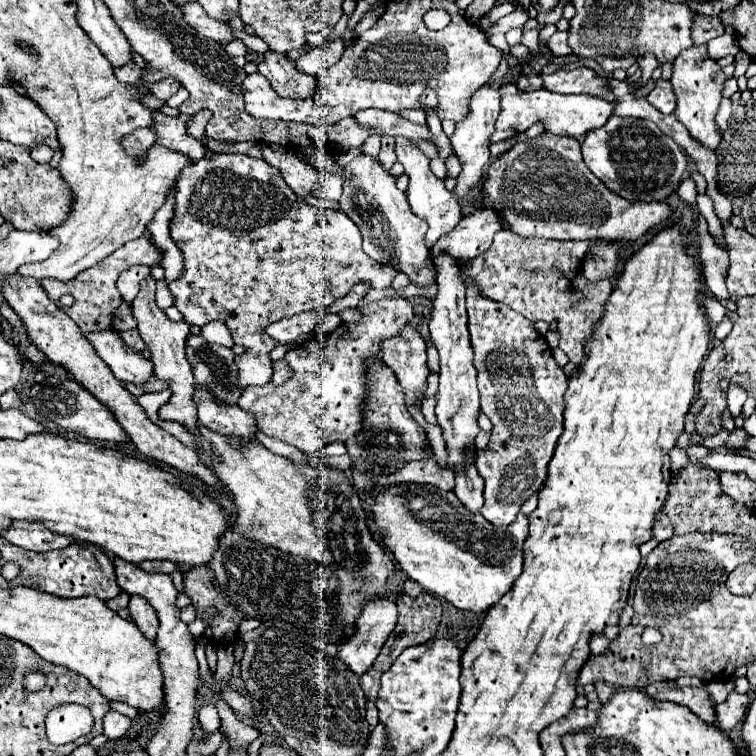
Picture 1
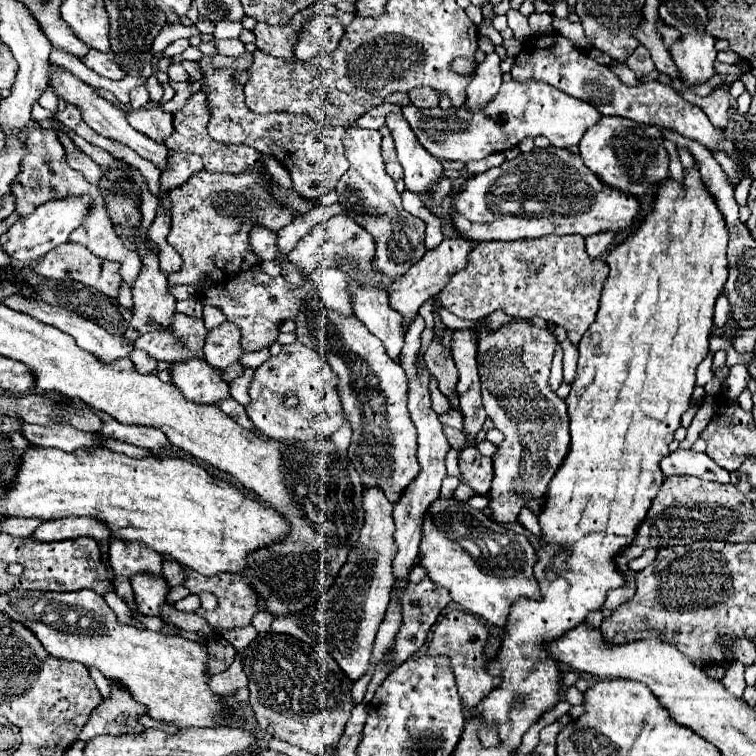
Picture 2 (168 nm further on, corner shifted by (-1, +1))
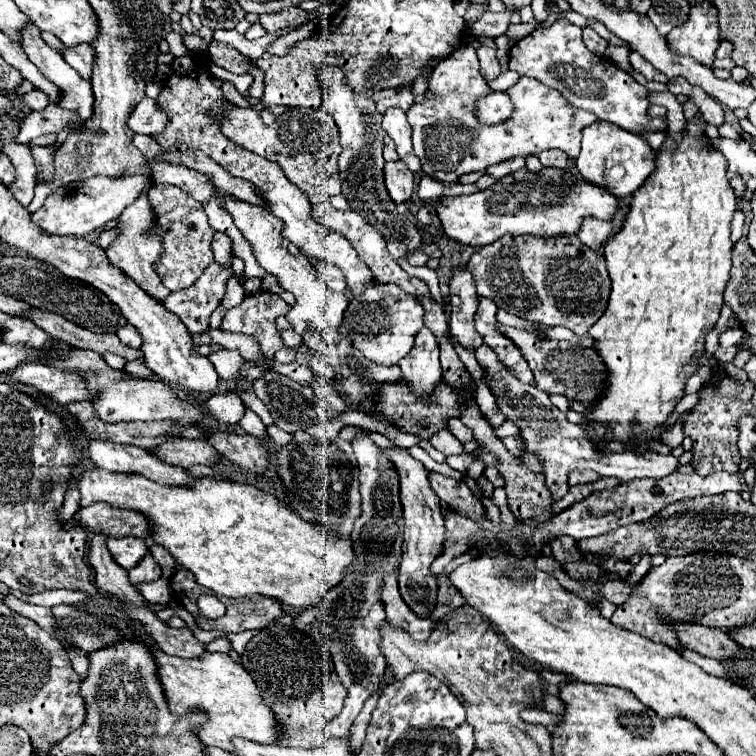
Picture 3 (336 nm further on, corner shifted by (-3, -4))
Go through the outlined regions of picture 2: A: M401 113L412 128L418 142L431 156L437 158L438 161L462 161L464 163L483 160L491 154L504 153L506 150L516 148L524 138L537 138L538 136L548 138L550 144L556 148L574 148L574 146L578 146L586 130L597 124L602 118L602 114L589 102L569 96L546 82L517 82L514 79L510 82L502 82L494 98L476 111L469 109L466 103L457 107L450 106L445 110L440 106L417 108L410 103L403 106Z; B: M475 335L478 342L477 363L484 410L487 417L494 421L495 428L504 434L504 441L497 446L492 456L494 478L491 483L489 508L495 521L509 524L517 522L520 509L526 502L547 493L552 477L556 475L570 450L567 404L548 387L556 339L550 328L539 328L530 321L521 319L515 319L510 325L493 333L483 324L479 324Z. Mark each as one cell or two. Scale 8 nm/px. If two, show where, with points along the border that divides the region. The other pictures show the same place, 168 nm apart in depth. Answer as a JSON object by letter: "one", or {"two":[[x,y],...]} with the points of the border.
{"A":"one","B":"one"}

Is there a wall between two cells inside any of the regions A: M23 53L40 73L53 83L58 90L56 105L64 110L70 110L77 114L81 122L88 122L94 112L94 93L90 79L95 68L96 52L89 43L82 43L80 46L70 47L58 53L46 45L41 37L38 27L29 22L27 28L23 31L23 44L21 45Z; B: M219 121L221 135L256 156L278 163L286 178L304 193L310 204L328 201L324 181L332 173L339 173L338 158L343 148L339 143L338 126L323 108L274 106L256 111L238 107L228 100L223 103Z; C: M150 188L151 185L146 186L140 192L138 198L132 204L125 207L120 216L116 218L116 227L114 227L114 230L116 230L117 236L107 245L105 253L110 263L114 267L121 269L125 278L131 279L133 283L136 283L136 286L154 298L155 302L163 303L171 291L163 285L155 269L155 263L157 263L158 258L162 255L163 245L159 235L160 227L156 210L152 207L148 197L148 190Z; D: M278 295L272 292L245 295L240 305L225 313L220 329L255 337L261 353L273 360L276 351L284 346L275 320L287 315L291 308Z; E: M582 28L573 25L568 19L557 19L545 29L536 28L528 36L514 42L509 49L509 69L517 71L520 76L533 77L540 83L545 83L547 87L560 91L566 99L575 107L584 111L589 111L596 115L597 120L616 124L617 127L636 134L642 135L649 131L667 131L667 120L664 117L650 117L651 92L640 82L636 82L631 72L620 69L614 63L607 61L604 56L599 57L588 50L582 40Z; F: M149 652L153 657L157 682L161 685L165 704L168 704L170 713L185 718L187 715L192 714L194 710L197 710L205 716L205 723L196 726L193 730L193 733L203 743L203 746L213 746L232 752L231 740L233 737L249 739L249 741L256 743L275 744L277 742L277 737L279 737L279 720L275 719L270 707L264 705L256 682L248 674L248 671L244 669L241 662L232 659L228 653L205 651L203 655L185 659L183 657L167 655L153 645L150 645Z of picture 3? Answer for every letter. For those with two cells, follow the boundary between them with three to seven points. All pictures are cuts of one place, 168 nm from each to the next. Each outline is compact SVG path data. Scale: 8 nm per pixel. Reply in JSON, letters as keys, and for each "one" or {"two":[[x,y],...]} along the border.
{"A":{"two":[[61,53],[61,56],[71,66],[89,80]]},"B":"one","C":"one","D":"one","E":"one","F":"one"}

